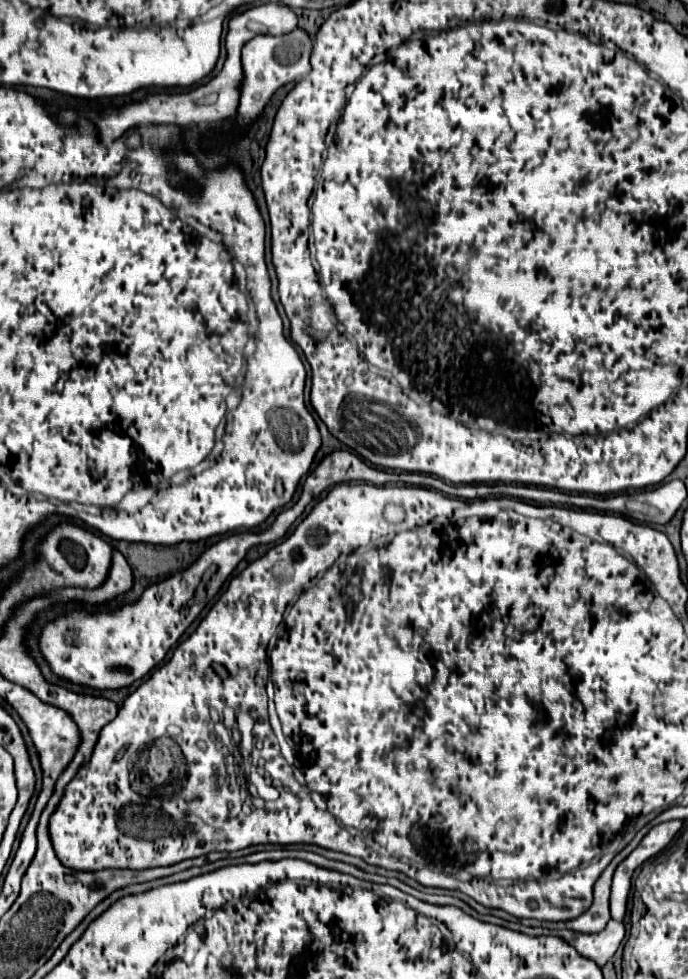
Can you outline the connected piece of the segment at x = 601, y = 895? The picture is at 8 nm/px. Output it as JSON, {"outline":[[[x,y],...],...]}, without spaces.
{"outline":[[[627,846],[613,858],[613,862],[605,868],[605,872],[595,882],[595,898],[593,904],[575,920],[565,922],[565,928],[581,932],[581,934],[595,934],[605,928],[605,924],[611,920],[609,916],[609,892],[611,892],[611,876],[617,868],[617,864],[627,856]]]}

